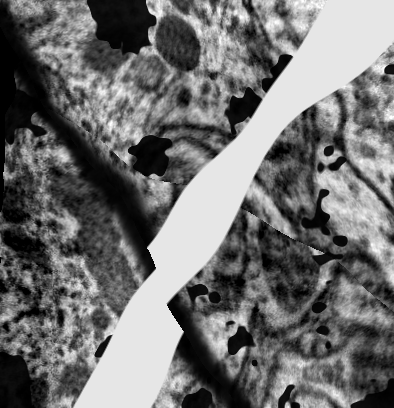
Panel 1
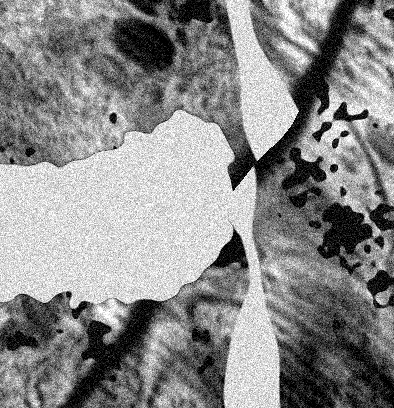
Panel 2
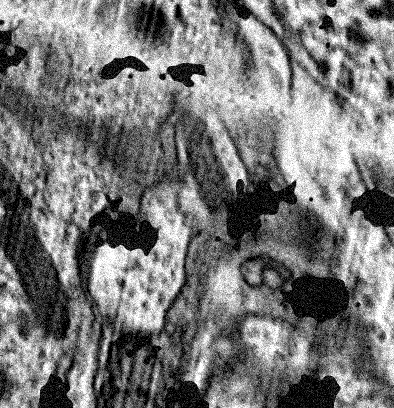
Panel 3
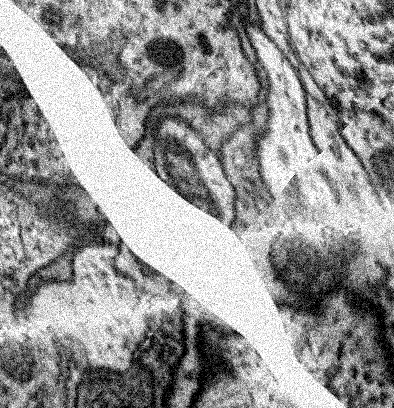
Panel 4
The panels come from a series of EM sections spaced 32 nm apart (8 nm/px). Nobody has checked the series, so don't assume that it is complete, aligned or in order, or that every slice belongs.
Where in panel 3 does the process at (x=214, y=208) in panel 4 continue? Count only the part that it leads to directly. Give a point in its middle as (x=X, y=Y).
(x=216, y=185)

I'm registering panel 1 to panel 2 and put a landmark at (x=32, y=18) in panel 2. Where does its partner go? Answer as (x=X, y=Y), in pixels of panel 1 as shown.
(x=79, y=28)

